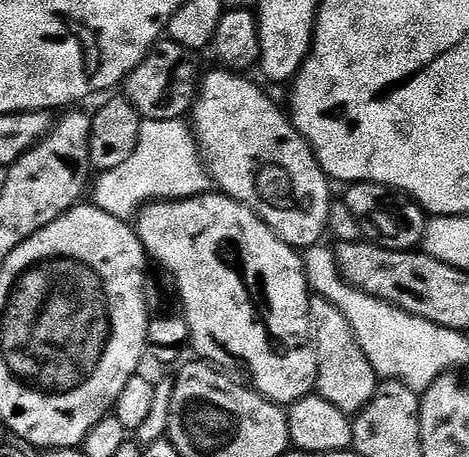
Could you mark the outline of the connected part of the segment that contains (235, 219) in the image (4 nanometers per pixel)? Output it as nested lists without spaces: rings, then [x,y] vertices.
[[[208,194],[194,196],[188,200],[156,200],[153,204],[144,204],[137,213],[137,231],[139,240],[143,243],[143,249],[148,257],[159,264],[164,264],[175,275],[175,284],[179,287],[179,296],[183,299],[182,315],[187,317],[187,325],[191,331],[192,349],[200,352],[206,363],[220,369],[230,370],[232,373],[244,372],[246,383],[254,388],[259,395],[271,400],[280,406],[296,404],[301,398],[312,395],[315,392],[317,382],[317,358],[315,349],[311,343],[311,319],[309,318],[309,306],[312,293],[307,283],[307,272],[303,268],[303,257],[290,244],[285,243],[276,232],[263,220],[259,219],[251,209],[238,204],[230,196],[222,194]]]

